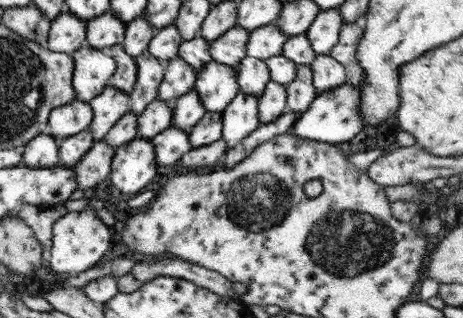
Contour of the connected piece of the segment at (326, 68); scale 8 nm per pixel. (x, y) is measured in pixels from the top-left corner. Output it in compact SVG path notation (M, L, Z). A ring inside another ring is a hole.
M315 55L309 63L312 73L312 85L316 92L332 91L334 87L340 87L345 83L346 69L330 55Z

